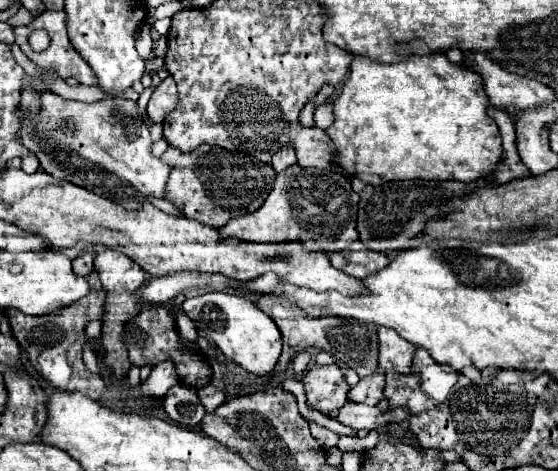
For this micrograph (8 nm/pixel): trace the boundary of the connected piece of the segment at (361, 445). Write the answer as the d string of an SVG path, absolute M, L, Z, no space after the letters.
M375 430L370 431L367 437L360 439L358 437L340 436L337 447L342 452L364 452L372 449L379 439L379 433Z

